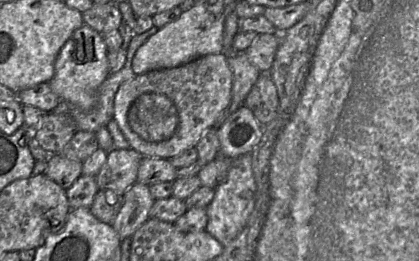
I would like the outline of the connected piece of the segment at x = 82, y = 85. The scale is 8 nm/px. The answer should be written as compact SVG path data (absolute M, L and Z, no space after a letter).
M87 24L77 29L64 44L55 61L55 73L48 82L61 101L69 102L83 111L97 103L97 91L110 75L108 51L103 36Z

